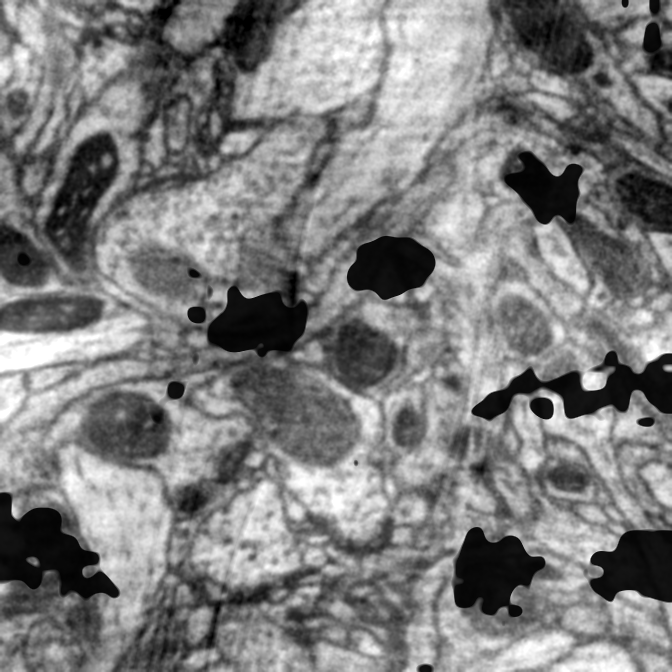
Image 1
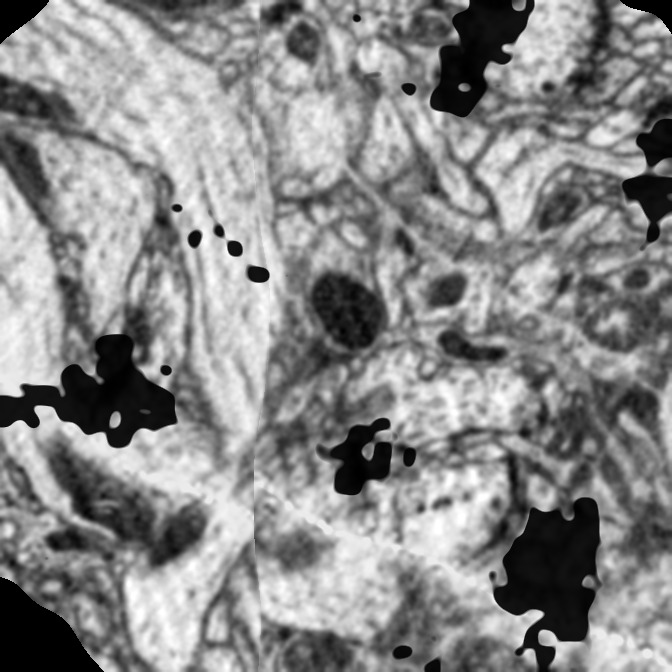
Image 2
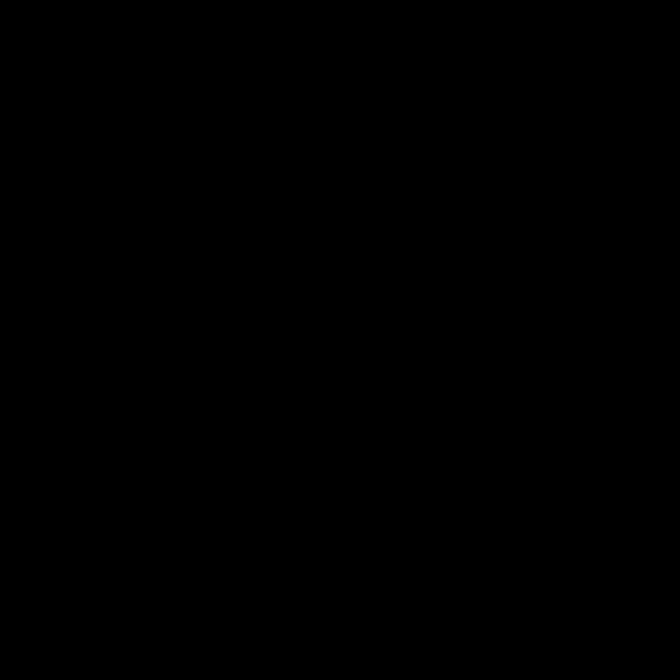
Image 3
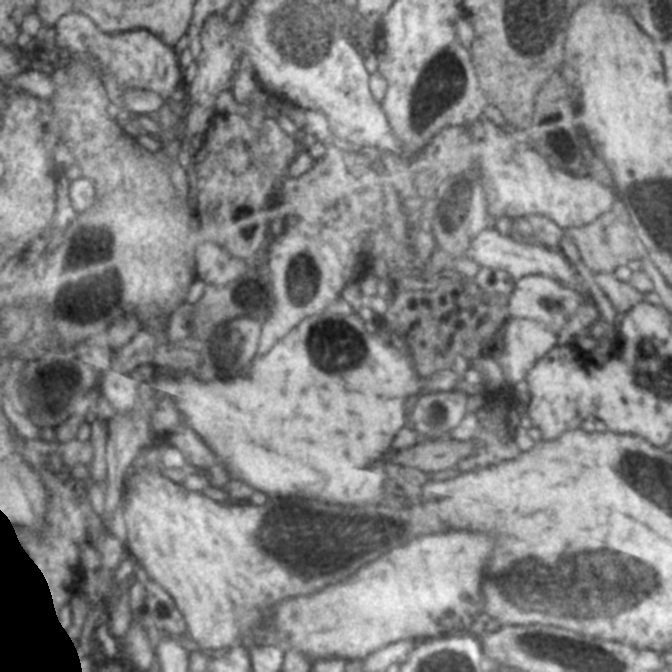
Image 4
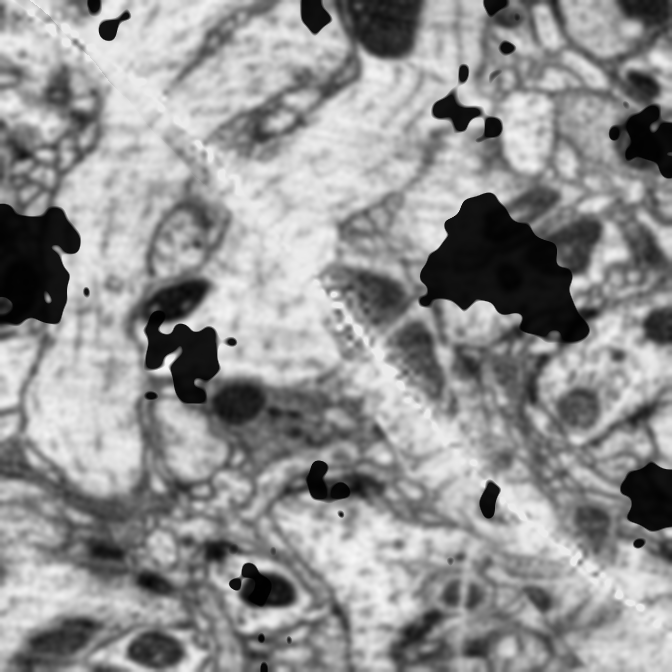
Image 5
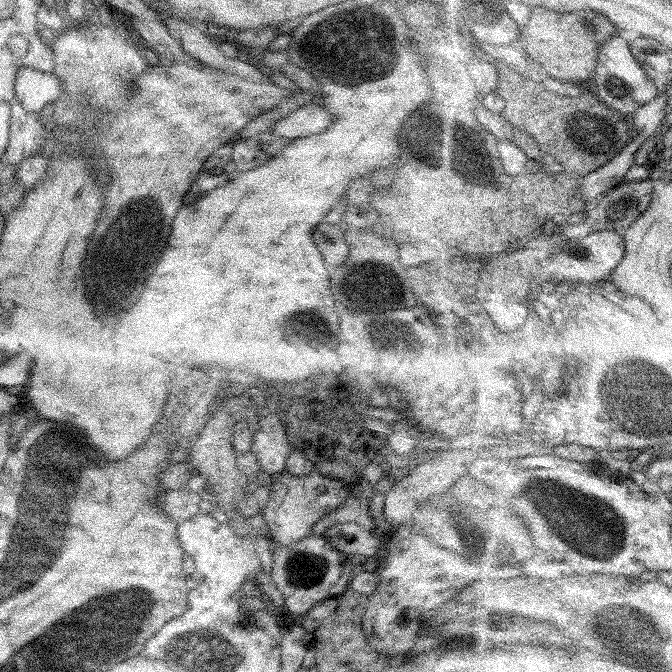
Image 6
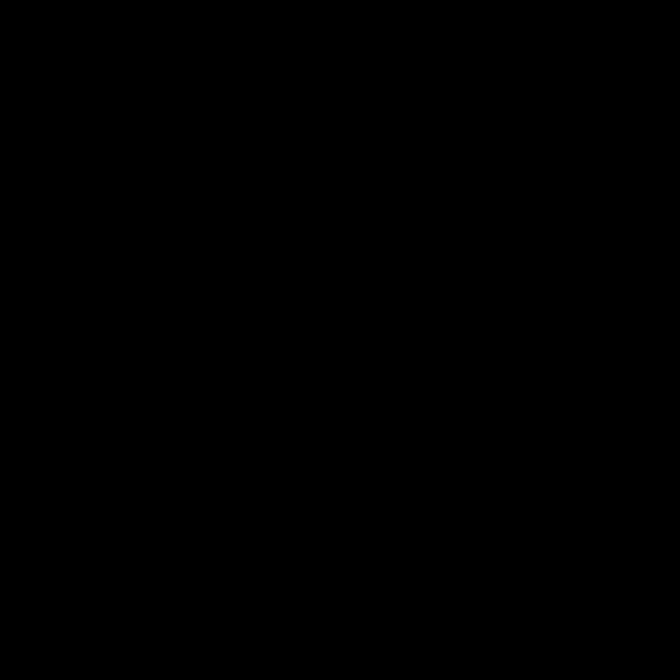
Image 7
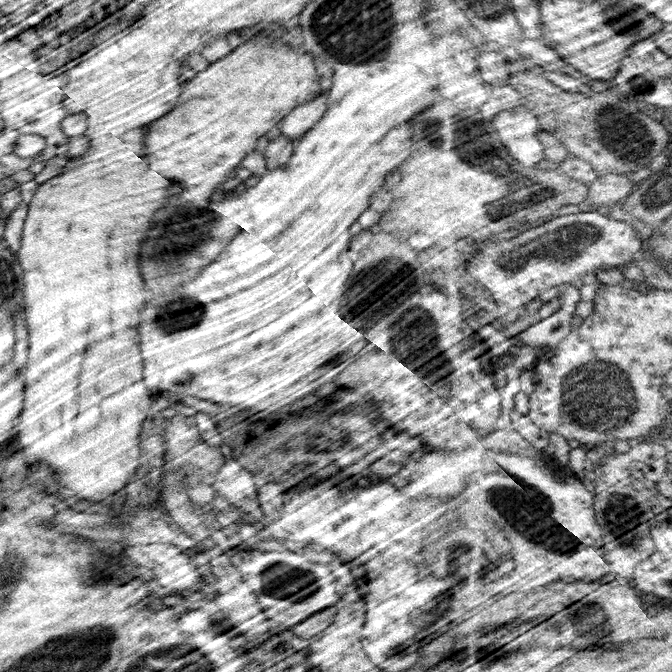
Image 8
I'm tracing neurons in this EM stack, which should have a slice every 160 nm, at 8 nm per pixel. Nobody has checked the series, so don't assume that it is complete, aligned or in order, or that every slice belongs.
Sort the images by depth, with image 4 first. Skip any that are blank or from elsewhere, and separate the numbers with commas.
4, 6, 8, 5, 2, 1

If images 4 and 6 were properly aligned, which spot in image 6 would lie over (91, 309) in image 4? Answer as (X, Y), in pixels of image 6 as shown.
(409, 128)

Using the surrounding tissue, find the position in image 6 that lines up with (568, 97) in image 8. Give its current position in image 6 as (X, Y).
(549, 105)

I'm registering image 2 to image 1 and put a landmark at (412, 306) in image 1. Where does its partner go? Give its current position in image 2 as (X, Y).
(352, 248)

